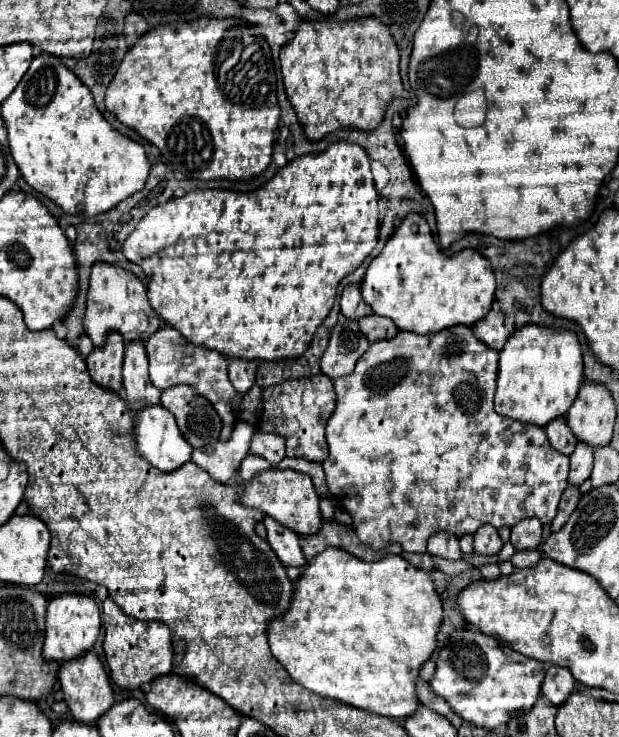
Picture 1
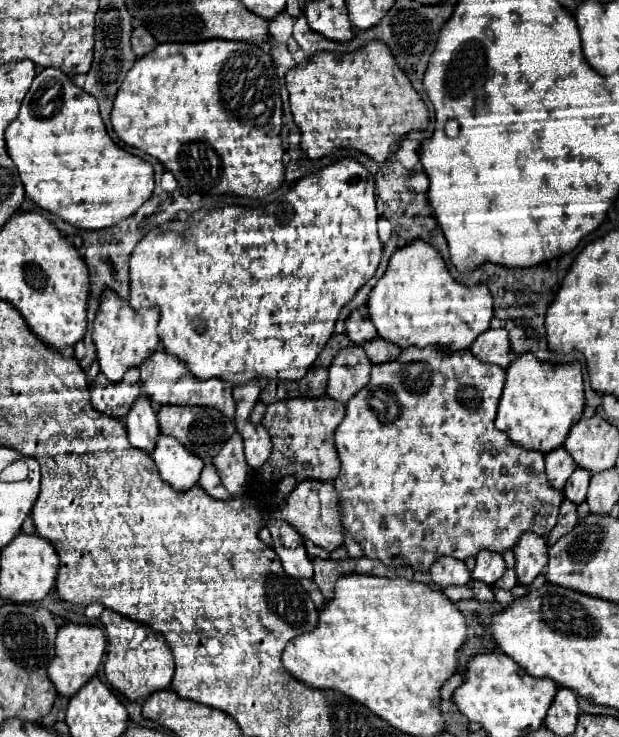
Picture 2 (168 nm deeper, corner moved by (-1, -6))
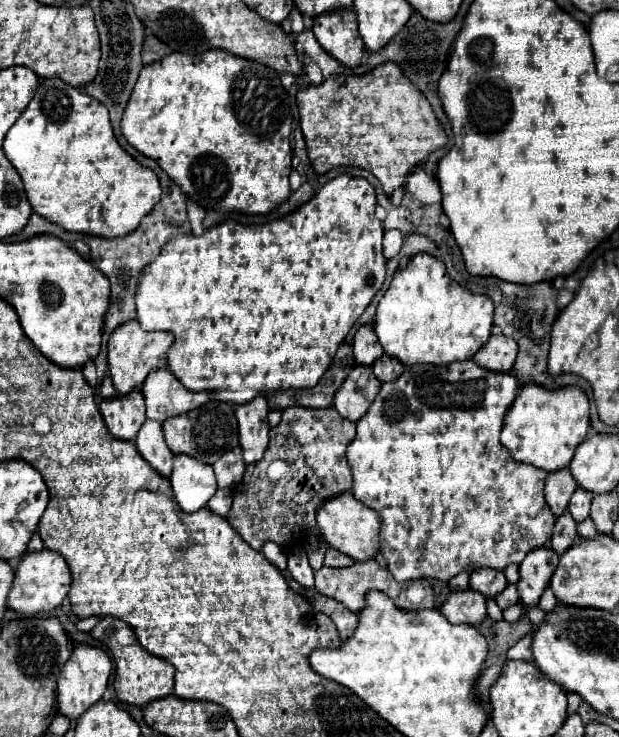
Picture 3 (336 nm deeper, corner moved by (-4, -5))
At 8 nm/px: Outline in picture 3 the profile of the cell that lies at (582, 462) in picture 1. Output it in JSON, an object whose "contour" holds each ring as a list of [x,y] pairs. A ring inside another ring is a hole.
{"contour":[[[577,489],[577,491],[573,493],[571,503],[569,503],[569,513],[575,517],[577,523],[589,517],[591,499],[593,499],[593,495],[591,495],[591,493],[583,493],[583,489]]]}

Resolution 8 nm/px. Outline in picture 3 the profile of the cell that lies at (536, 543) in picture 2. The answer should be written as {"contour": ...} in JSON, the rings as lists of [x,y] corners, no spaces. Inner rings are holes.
{"contour":[[[535,549],[519,565],[521,579],[517,583],[519,599],[527,607],[535,607],[547,589],[553,571],[559,565],[559,555],[553,549]]]}

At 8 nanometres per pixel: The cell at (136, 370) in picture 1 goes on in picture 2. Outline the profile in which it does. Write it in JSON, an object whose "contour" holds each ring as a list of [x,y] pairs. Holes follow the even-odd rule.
{"contour":[[[140,394],[136,402],[132,404],[128,416],[126,416],[126,426],[128,426],[128,438],[134,448],[152,452],[152,446],[156,444],[156,436],[160,434],[158,428],[158,418],[156,418],[156,406]]]}

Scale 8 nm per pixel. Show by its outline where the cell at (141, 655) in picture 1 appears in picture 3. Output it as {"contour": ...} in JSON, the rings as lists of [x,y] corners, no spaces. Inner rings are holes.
{"contour":[[[103,617],[91,629],[91,637],[95,637],[99,643],[103,643],[111,651],[111,657],[115,661],[113,687],[115,687],[117,699],[121,703],[145,707],[149,701],[155,701],[155,699],[161,699],[161,697],[167,697],[173,693],[173,677],[175,677],[173,665],[165,659],[159,659],[159,657],[147,653],[139,645],[133,629],[125,621],[113,619],[113,617]]]}

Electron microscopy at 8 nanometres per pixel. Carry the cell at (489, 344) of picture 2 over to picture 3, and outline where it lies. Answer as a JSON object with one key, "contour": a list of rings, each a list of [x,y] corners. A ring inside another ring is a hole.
{"contour":[[[493,335],[485,347],[481,347],[473,361],[475,365],[487,369],[487,371],[499,371],[507,373],[511,371],[517,357],[517,341],[507,335]]]}

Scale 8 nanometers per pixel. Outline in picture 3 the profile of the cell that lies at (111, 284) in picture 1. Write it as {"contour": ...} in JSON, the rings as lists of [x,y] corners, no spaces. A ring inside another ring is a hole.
{"contour":[[[129,321],[121,325],[109,339],[109,375],[113,379],[115,389],[121,395],[131,393],[135,387],[143,387],[147,375],[155,369],[167,367],[167,349],[171,349],[173,337],[165,331],[143,331],[137,321]]]}

